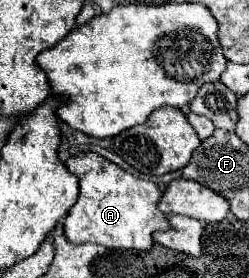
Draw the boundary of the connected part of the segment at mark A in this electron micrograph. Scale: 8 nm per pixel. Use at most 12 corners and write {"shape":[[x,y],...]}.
{"shape":[[98,153],[66,161],[72,243],[152,249],[170,229],[156,183]]}

